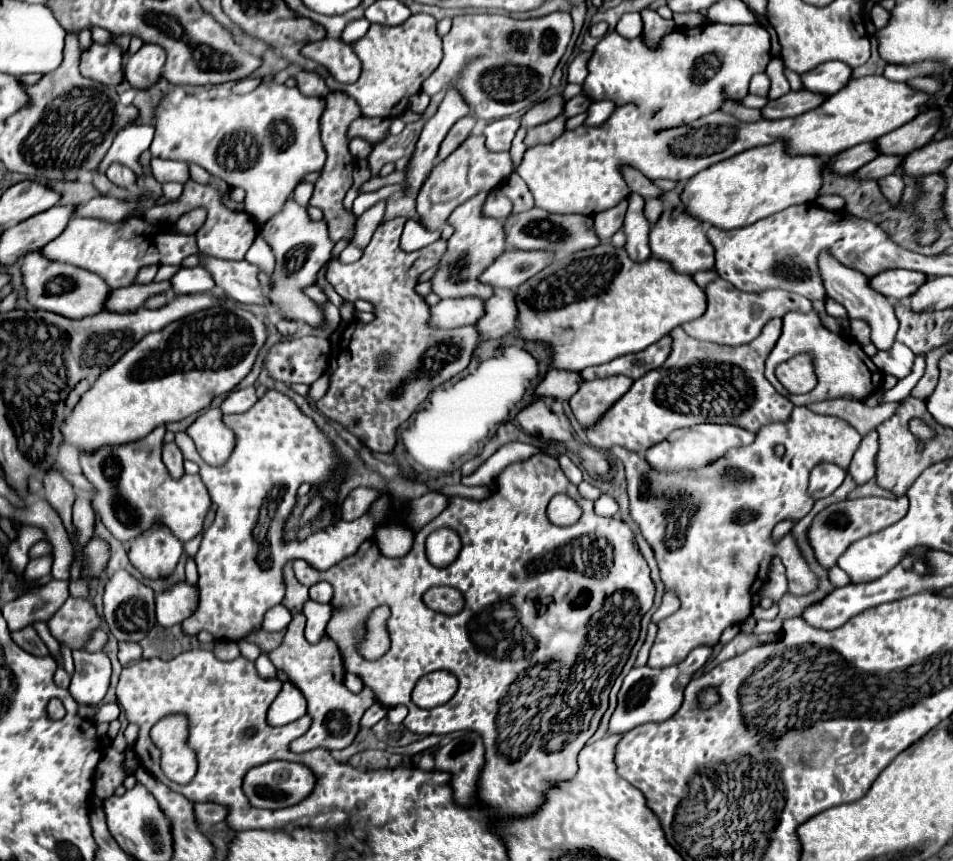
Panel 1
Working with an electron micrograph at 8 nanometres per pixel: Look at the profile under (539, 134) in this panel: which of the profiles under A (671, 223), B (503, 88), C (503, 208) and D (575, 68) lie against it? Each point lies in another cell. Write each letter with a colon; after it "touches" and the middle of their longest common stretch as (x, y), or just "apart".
A: apart
B: apart
C: apart
D: apart

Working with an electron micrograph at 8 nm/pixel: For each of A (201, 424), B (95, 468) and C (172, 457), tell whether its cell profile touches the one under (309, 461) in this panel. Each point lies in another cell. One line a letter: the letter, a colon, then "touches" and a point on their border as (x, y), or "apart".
A: touches (198, 451)
B: touches (206, 487)
C: touches (179, 449)

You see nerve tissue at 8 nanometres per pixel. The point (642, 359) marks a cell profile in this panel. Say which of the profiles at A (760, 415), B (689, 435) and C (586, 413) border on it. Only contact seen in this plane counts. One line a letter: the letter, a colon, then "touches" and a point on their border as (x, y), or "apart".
A: touches (662, 363)
B: apart
C: touches (610, 376)

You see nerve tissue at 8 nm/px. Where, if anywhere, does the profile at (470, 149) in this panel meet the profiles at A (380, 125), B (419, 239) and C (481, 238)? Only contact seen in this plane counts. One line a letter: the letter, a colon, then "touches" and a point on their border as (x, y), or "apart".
A: apart
B: touches (427, 226)
C: touches (464, 202)

